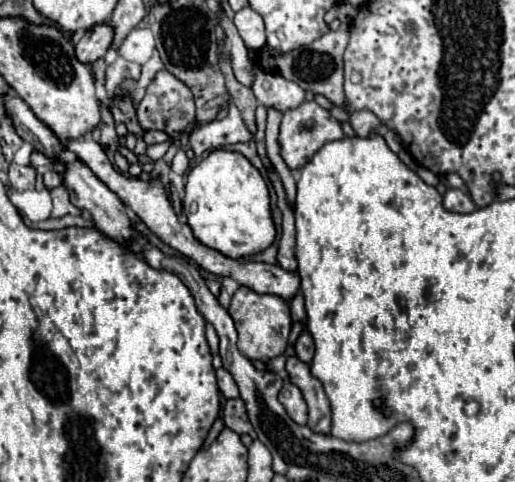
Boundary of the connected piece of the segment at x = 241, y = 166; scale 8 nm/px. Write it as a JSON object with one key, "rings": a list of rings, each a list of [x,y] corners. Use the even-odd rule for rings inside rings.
{"rings":[[[212,150],[186,178],[184,212],[194,236],[232,260],[266,250],[276,238],[270,194],[262,174],[240,152]]]}

